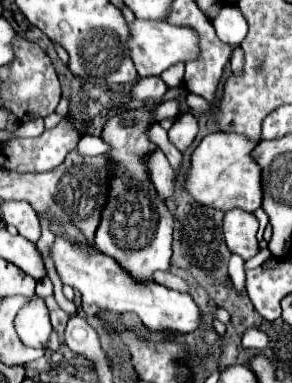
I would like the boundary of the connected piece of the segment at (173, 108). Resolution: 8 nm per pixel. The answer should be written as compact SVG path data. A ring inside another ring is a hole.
M167 100L161 103L154 112L154 120L160 122L165 118L175 118L180 114L180 102L177 100Z

